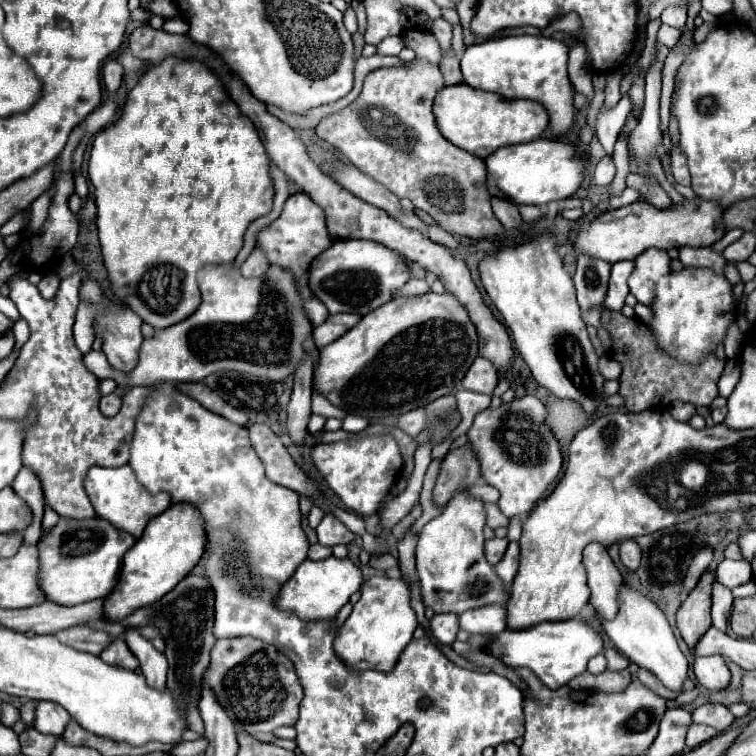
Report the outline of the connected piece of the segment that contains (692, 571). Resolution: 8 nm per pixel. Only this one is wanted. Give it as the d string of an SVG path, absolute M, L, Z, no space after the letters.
M701 549L701 551L693 557L691 567L689 567L689 571L687 571L687 577L685 577L685 589L683 589L683 593L689 593L689 591L697 585L699 577L707 571L711 559L713 559L711 549Z

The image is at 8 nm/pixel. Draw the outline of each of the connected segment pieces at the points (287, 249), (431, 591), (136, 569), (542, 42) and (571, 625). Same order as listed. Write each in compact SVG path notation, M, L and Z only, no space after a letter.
M293 193L285 201L285 207L283 207L281 215L267 229L263 229L257 235L257 243L265 251L271 265L287 267L295 273L295 281L297 281L301 297L305 301L305 311L307 311L313 325L321 325L329 317L329 311L315 297L315 293L311 293L311 289L309 289L309 265L311 265L313 257L323 253L333 243L331 235L327 233L327 223L325 223L323 209L315 201L311 201L311 197L307 193Z
M465 491L457 493L443 513L431 519L419 533L417 539L417 573L421 579L421 597L425 607L431 607L435 613L463 613L481 605L509 601L509 591L501 587L501 581L487 563L483 553L483 527L485 527L485 509L483 501L471 499Z
M179 503L179 505L171 505L165 513L153 517L147 527L145 533L137 539L135 547L131 547L125 553L123 559L123 569L121 569L121 577L117 587L111 591L111 595L107 595L105 599L105 613L107 617L111 617L113 621L127 617L131 611L151 605L153 601L159 601L167 591L171 591L185 575L189 575L189 571L199 563L199 559L203 557L203 549L207 547L207 535L203 533L203 517L199 517L199 511L191 505Z
M521 35L521 37L497 37L483 43L467 47L461 59L461 71L467 85L491 91L507 99L533 99L541 103L549 117L551 129L555 133L565 133L573 125L573 85L567 77L569 47L563 41L541 37L541 35Z
M581 617L541 623L525 631L509 631L495 635L489 645L489 653L509 667L529 667L533 673L549 687L559 689L567 685L573 677L587 671L587 661L603 651L603 637Z

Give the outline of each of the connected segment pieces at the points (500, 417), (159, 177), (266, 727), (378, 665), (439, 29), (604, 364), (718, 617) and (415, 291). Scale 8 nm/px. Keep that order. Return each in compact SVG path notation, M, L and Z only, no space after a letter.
M525 395L511 403L503 403L499 409L481 411L467 433L469 445L481 463L483 479L501 493L497 505L507 517L529 515L561 471L563 459L559 443L545 425L545 417L547 407L537 397Z
M167 57L159 65L153 65L133 87L133 91L127 95L125 105L119 111L119 117L115 123L109 127L101 129L91 147L91 159L89 159L89 179L95 185L95 203L97 203L97 231L99 231L99 241L101 241L101 251L103 251L103 263L109 275L111 291L115 297L135 311L145 323L153 325L155 329L165 329L169 325L175 325L183 319L187 319L201 303L201 293L197 285L197 271L203 265L219 265L233 261L237 253L243 247L243 233L247 225L263 215L267 215L273 207L273 181L269 175L269 157L263 149L263 143L259 141L255 125L239 111L235 101L227 97L227 91L221 83L221 79L207 69L207 65L199 61L183 61L177 57Z
M255 637L217 639L211 651L207 685L215 693L219 705L225 707L237 731L269 733L281 725L295 725L299 719L303 687L299 685L291 659Z
M371 577L363 589L361 599L353 605L353 613L343 623L335 637L337 657L353 671L393 671L401 651L413 639L417 627L415 611L409 605L409 587L403 579Z
M445 19L433 21L433 35L439 41L443 51L451 49L451 39L453 39L453 25L451 23L447 23Z
M601 357L599 359L599 373L605 377L605 379L619 379L621 375L621 365L617 361L613 361L611 357Z
M715 579L713 581L713 613L711 613L713 615L713 627L717 627L719 631L725 631L731 607L733 607L731 591Z
M411 279L411 283L405 285L395 297L399 297L399 295L421 295L421 293L427 293L427 291L429 291L429 283L427 281Z

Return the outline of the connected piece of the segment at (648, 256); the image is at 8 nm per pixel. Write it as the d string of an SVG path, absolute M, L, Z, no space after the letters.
M655 247L643 251L639 257L633 259L635 269L629 277L629 289L637 297L639 303L651 305L655 293L655 279L667 275L669 269L669 255L667 251L659 251Z

